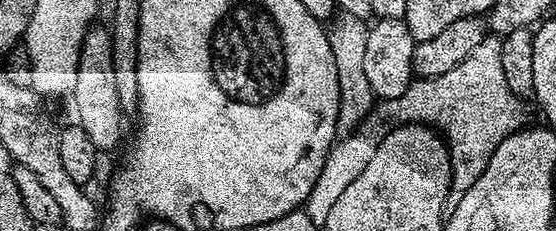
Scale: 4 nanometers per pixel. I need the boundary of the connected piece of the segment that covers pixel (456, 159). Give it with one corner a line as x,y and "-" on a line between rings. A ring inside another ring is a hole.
486,40
459,67
447,71
447,75
423,77
414,80
395,99
384,102
381,113
391,123
416,123
432,127
449,146
449,158
453,167
453,181
449,184
450,206
459,199
483,175
489,161
510,133
522,128
525,113
521,110
522,98
514,93
503,73
501,47
496,40

